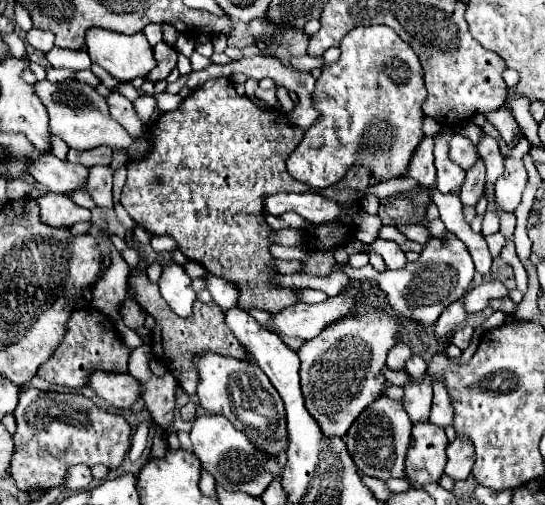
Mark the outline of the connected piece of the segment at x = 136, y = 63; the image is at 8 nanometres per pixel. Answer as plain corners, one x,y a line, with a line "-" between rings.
89,29
87,31
87,53
93,63
103,67
119,83
129,83
135,77
147,77
149,71
157,65
153,57
153,47
149,45
143,33
121,35
121,33
111,33
105,29

